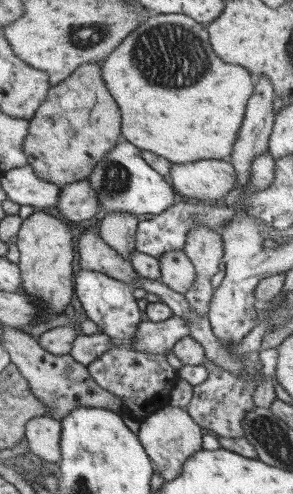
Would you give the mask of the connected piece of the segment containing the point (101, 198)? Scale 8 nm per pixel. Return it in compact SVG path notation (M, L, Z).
M120 140L93 165L85 180L91 191L97 194L100 209L98 212L102 215L127 212L127 214L135 214L139 219L149 218L161 214L179 198L169 181L145 164L145 160L139 157L139 152L140 150L130 143Z

